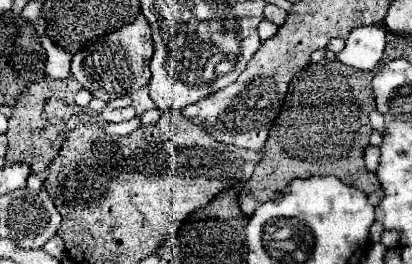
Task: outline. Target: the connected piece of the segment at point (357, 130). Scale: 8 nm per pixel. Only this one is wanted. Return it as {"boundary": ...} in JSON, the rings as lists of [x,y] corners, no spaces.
{"boundary":[[[324,59],[306,65],[304,71],[292,79],[282,111],[270,129],[268,143],[264,145],[264,157],[238,197],[240,209],[246,217],[250,217],[260,203],[282,193],[292,179],[334,175],[364,193],[380,189],[376,175],[368,173],[364,167],[364,149],[370,145],[368,139],[374,131],[368,113],[376,109],[372,93],[372,77],[376,73],[378,67],[372,71],[360,71]]]}

